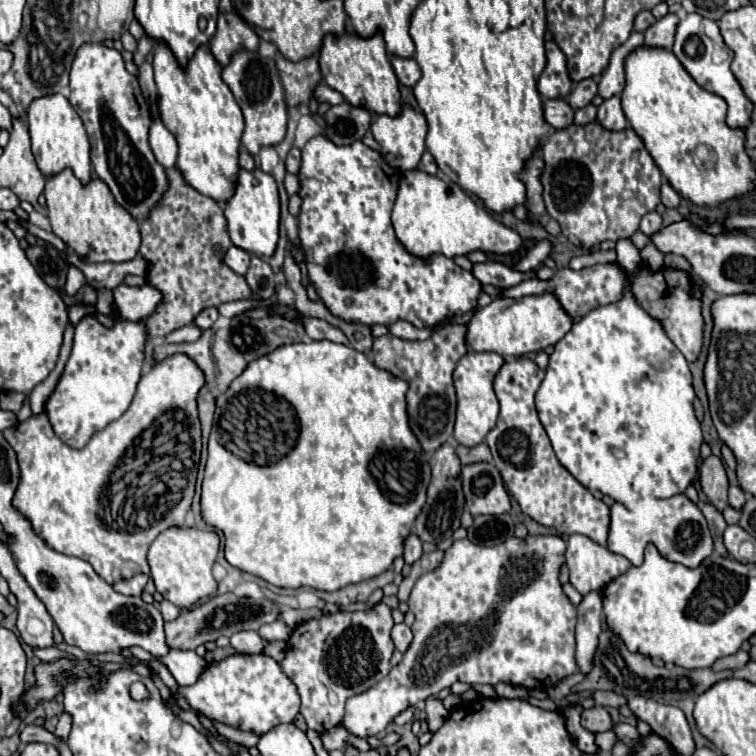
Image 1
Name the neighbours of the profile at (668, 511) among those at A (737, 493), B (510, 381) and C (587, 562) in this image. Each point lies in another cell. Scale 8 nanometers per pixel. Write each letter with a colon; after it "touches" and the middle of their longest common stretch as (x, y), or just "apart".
A: apart
B: touches (609, 526)
C: touches (618, 554)

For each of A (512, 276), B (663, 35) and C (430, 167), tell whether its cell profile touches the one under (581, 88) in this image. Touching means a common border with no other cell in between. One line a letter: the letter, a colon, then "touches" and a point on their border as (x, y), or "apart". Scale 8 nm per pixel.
A: apart
B: apart
C: apart

